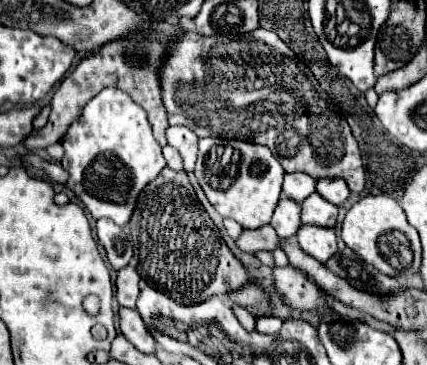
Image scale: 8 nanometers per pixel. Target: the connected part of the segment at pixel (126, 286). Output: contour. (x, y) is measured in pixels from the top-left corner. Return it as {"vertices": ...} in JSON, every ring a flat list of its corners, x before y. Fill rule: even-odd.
{"vertices":[[123,267,117,271,117,281,115,281,115,287,117,287,117,301,121,307,129,307,133,309,135,307,135,301,139,297,139,275,133,267]]}

